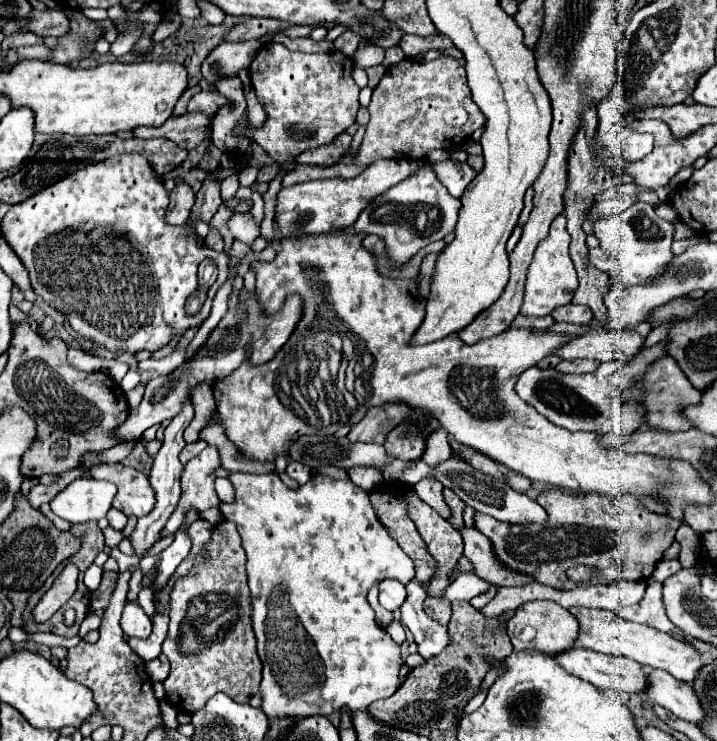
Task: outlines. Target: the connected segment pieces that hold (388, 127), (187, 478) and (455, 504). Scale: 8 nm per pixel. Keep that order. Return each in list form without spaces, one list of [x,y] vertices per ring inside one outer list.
[[[440,56],[432,62],[402,60],[392,66],[372,92],[368,106],[370,122],[356,160],[348,154],[336,166],[296,166],[282,180],[282,186],[294,186],[318,178],[354,178],[374,160],[402,156],[408,160],[424,160],[432,150],[454,150],[466,142],[474,130],[484,126],[484,114],[472,102],[466,84],[464,60]]]
[[[206,446],[200,456],[192,458],[184,466],[182,474],[182,496],[180,496],[180,506],[176,512],[170,516],[168,524],[164,526],[164,536],[176,534],[176,530],[182,526],[184,514],[190,506],[196,510],[206,510],[206,508],[218,508],[220,500],[214,492],[214,470],[220,468],[220,454],[216,446]]]
[[[444,490],[444,498],[446,498],[448,506],[452,508],[452,518],[450,518],[450,522],[452,522],[454,526],[458,526],[458,528],[460,528],[460,524],[464,524],[464,522],[462,522],[464,502],[462,502],[460,498],[456,498],[456,494],[452,494],[452,490]]]

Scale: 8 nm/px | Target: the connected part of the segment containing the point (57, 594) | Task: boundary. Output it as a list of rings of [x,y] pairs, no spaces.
[[[68,564],[62,574],[56,578],[54,586],[44,594],[44,598],[38,602],[34,610],[34,620],[36,622],[46,622],[48,618],[54,616],[76,592],[76,580],[78,580],[78,568]]]

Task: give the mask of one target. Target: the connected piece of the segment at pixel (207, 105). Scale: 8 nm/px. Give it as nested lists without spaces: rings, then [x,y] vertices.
[[[204,90],[204,92],[194,94],[194,98],[188,102],[188,112],[208,112],[208,114],[216,114],[226,104],[228,104],[226,96],[222,96],[218,92]]]

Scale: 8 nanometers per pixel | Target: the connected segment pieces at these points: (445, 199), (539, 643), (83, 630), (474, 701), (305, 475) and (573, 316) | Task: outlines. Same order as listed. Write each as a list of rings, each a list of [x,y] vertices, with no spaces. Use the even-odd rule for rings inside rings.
[[[420,166],[416,174],[410,174],[400,184],[376,196],[358,216],[352,226],[354,234],[376,234],[384,240],[388,258],[396,268],[402,268],[420,248],[430,242],[442,240],[454,230],[460,210],[460,200],[452,198],[444,184],[436,178],[432,166]]]
[[[540,600],[540,602],[526,602],[516,610],[516,614],[508,622],[508,636],[514,650],[538,650],[544,654],[562,654],[570,650],[578,636],[578,622],[576,618],[556,602]]]
[[[95,614],[87,616],[80,625],[79,636],[83,639],[89,631],[97,630],[100,626],[101,621],[102,617],[98,617]]]
[[[480,690],[478,694],[476,694],[469,702],[464,706],[464,714],[470,714],[475,710],[478,710],[482,704],[484,704],[484,700],[486,700],[486,694],[488,694],[488,690]]]
[[[290,462],[288,464],[288,468],[286,468],[286,474],[290,476],[290,478],[294,478],[298,484],[304,484],[310,476],[312,476],[312,470],[308,468],[308,466],[304,466],[304,464],[294,464],[294,462]]]
[[[566,304],[552,312],[554,322],[568,322],[568,324],[588,324],[592,320],[592,310],[580,304]]]

